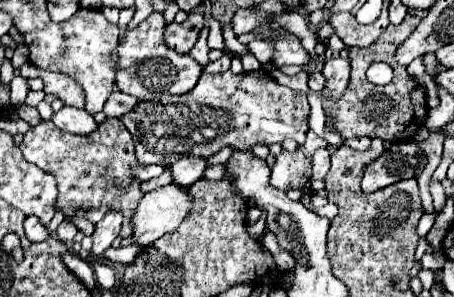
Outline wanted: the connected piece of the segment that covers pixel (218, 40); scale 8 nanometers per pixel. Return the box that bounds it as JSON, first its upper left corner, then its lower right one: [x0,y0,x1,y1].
[207,18,233,58]

